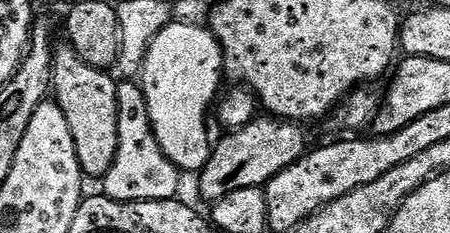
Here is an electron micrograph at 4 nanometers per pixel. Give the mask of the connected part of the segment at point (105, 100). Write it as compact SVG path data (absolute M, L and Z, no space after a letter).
M69 43L56 44L55 66L51 72L54 100L58 101L61 111L65 111L65 120L69 123L69 131L73 131L73 147L77 147L79 166L83 168L84 178L102 179L113 167L113 159L117 155L117 91L119 86L116 78L111 78L110 72L85 63L77 55L77 51Z

